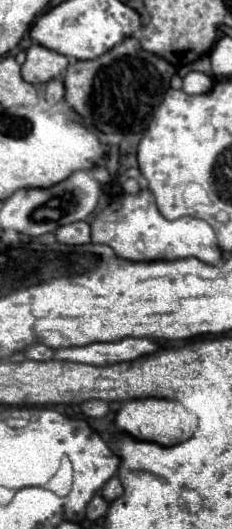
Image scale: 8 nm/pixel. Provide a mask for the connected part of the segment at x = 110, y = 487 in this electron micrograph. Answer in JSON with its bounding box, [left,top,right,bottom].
[101,476,123,502]

